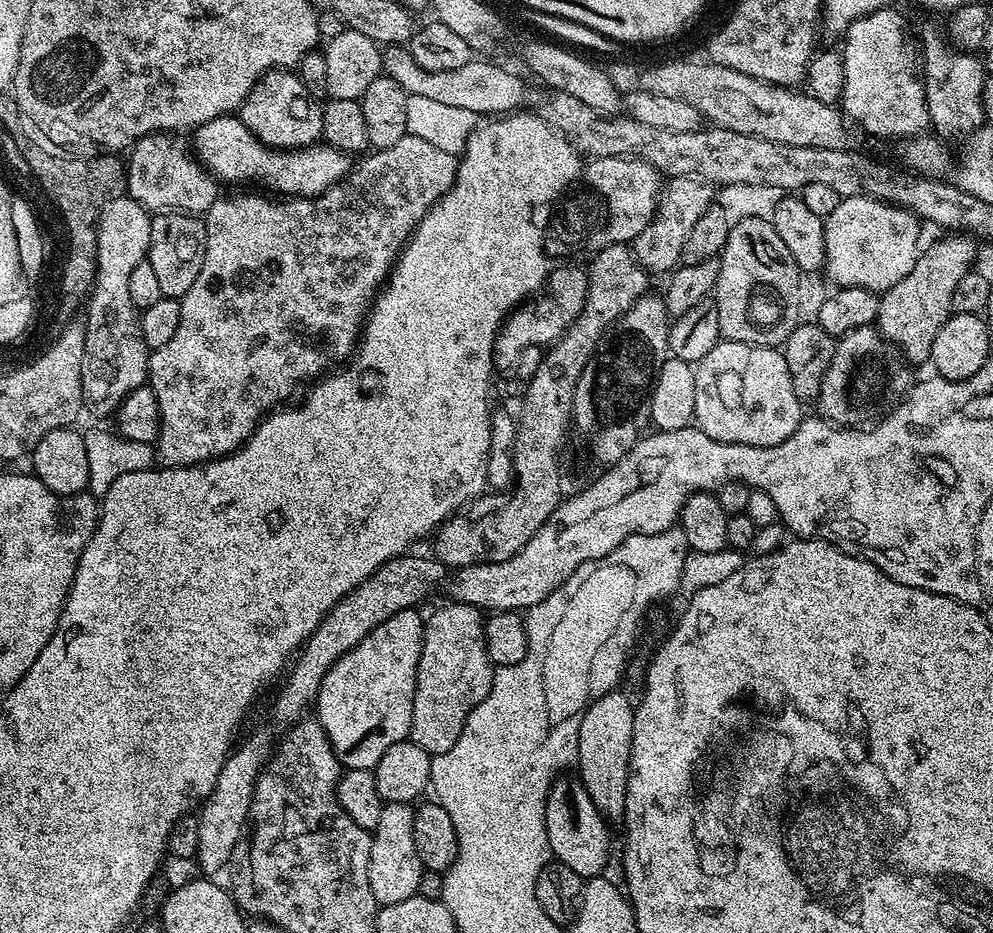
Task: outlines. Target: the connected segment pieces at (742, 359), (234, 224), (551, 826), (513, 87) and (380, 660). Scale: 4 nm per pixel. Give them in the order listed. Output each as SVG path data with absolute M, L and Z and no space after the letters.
M721 339L695 369L694 424L710 438L746 446L778 446L800 425L802 402L794 394L794 386L790 386L790 370L786 370L786 358L779 347Z
M409 135L398 138L394 146L369 151L361 160L364 161L357 168L355 165L343 180L330 186L320 196L267 200L264 196L221 195L209 206L203 217L204 229L208 235L206 254L202 270L198 270L198 279L180 300L182 318L178 322L178 331L175 332L174 338L170 338L170 342L166 342L166 346L151 349L148 357L147 383L158 398L160 411L160 432L156 435L154 445L154 456L157 461L174 468L186 468L189 464L205 464L207 460L214 460L218 456L226 456L229 452L236 451L252 437L252 431L260 425L265 414L271 413L277 406L285 403L283 400L291 394L292 383L295 380L315 382L329 371L328 363L339 365L355 353L364 321L378 289L387 281L393 264L403 252L409 236L422 222L422 218L452 189L458 167L457 157L453 153L438 150L438 146L433 146L431 142Z
M572 778L569 784L557 779L546 802L546 834L551 855L559 863L570 866L581 878L601 875L608 864L607 826L579 779Z
M392 46L383 53L383 71L392 76L394 82L398 82L398 86L405 88L409 96L431 98L434 102L458 106L484 118L493 114L512 114L523 109L527 105L524 103L532 96L527 82L518 73L484 59L488 58L473 58L466 62L466 66L458 66L458 70L431 72L422 70L422 66L418 66L418 62L414 62L412 55L403 47Z
M407 608L386 618L382 626L366 634L366 638L362 638L358 646L354 646L346 655L338 658L338 662L334 662L334 666L320 684L320 692L314 701L314 712L324 727L324 733L328 735L333 750L336 751L336 757L345 769L375 769L382 754L386 754L386 750L390 750L394 742L409 739L412 731L416 675L426 623L425 617L420 617L418 613L416 608Z

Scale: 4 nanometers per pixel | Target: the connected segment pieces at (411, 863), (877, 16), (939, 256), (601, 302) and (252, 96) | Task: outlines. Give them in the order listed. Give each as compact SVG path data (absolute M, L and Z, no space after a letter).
M385 803L382 818L378 826L371 829L372 845L370 846L370 890L377 905L406 902L406 898L417 895L420 891L420 879L426 871L414 850L414 808L412 804Z
M890 7L866 14L844 33L844 85L839 103L845 117L857 120L872 136L915 138L929 127L928 99L918 71L917 45L908 37L903 14L896 11Z
M944 234L928 249L917 255L914 270L902 278L902 282L894 282L887 292L880 296L880 309L875 327L889 344L900 349L909 365L927 365L932 359L932 347L938 330L953 315L952 295L958 281L966 273L973 271L976 260L977 241L968 234Z
M627 243L607 245L597 251L592 258L592 266L587 269L589 282L584 309L581 310L580 317L567 330L572 333L572 336L576 336L576 344L572 344L572 340L564 344L564 348L572 348L572 360L584 360L588 365L591 365L594 360L592 343L596 339L599 341L615 321L619 320L625 312L629 312L638 298L647 296L650 292L648 288L650 273L636 260L633 249Z
M292 70L267 72L252 87L238 115L240 121L270 148L306 148L322 137L321 101L308 93L299 75Z

